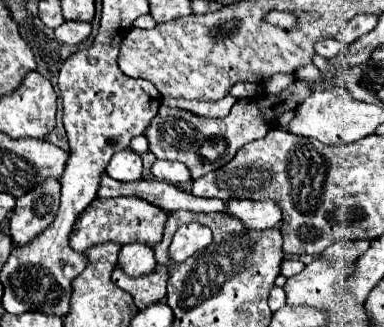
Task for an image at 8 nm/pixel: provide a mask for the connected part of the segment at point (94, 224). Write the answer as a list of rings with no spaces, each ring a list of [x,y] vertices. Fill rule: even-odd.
[[[95,198],[89,204],[89,210],[77,218],[75,228],[71,232],[71,248],[77,252],[87,252],[97,244],[105,242],[117,242],[121,246],[131,244],[131,242],[141,242],[147,246],[155,246],[163,238],[165,230],[165,218],[169,216],[167,210],[161,210],[159,206],[153,206],[151,202],[145,202],[143,198]]]

